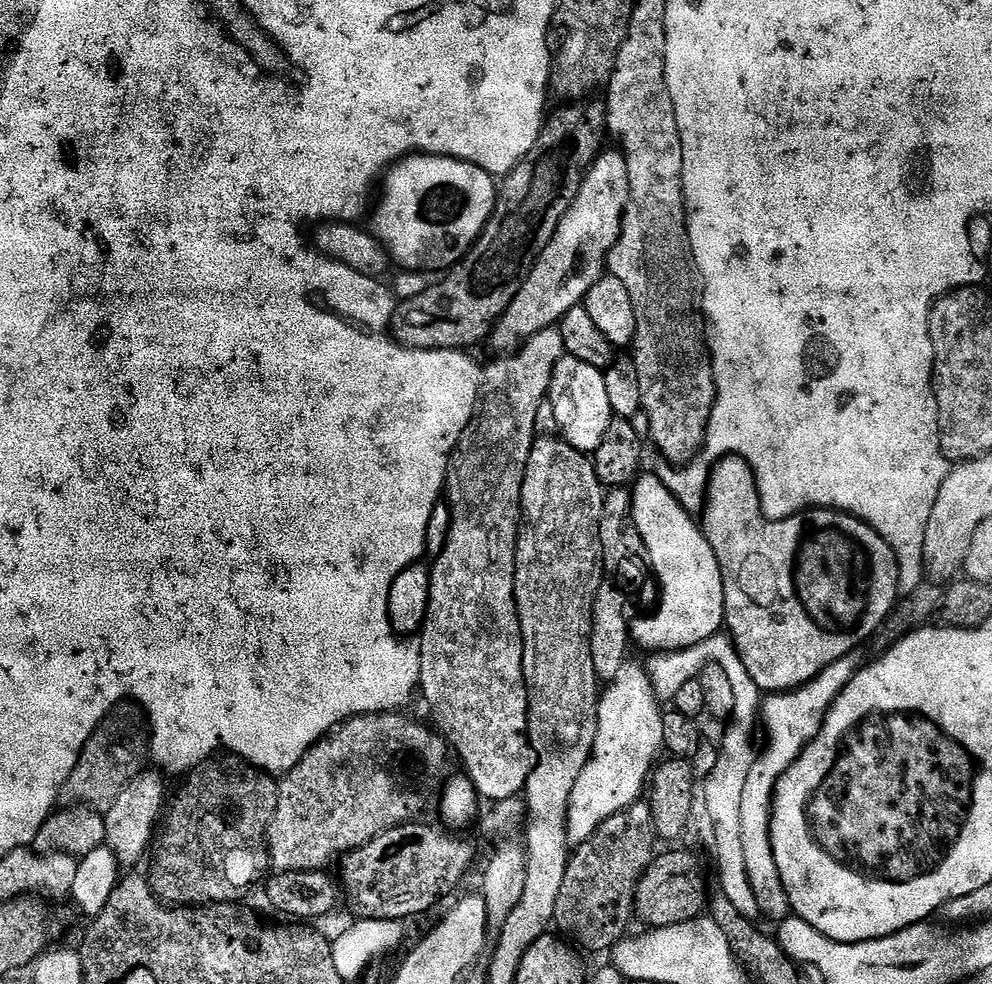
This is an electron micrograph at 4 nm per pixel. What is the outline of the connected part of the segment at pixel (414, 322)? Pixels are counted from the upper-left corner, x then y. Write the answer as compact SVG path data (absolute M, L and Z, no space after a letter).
M560 106L553 116L549 115L545 119L544 127L540 129L538 134L538 142L534 142L532 147L521 160L516 163L514 171L508 173L503 177L502 183L498 188L498 195L496 197L496 210L492 217L486 222L486 226L480 232L479 238L476 239L475 244L465 252L463 258L457 264L452 265L447 269L446 274L439 277L437 284L432 284L429 288L421 290L417 296L412 296L404 305L397 307L392 314L392 323L390 325L390 336L397 344L403 344L405 348L421 348L422 350L434 350L435 348L450 348L453 350L472 350L475 344L480 344L489 339L492 335L492 330L496 326L497 320L503 316L507 310L510 302L516 297L516 289L521 283L522 277L525 275L526 269L535 261L536 257L540 255L540 251L548 244L548 239L554 234L554 230L558 226L558 222L566 214L566 210L574 202L574 198L578 194L581 182L584 181L584 173L592 166L592 161L596 159L598 153L601 151L600 135L605 135L606 132L606 112L603 107L600 108L580 108L584 106Z

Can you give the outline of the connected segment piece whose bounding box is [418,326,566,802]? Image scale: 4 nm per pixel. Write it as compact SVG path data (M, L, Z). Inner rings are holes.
M553 326L528 337L511 354L501 355L500 360L493 362L489 368L483 369L480 378L480 391L476 393L476 405L472 411L472 420L462 430L456 440L456 448L448 461L448 478L446 481L446 503L448 513L452 516L448 537L444 549L430 564L430 594L428 595L428 609L424 615L424 623L418 633L418 647L420 649L420 683L419 695L424 695L428 708L432 711L431 723L435 725L441 736L448 741L451 751L464 759L463 771L472 785L476 787L477 797L484 796L491 802L510 800L519 797L524 791L528 775L532 769L530 749L528 747L528 695L524 686L524 644L520 641L520 619L516 614L516 540L520 536L520 499L522 498L522 482L524 471L528 465L528 455L534 441L537 439L536 419L540 416L540 403L545 403L548 387L554 374L554 366L565 356L564 343L559 327Z

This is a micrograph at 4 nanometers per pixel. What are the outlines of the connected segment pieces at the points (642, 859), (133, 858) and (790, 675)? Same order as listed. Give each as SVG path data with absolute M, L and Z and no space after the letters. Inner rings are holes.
M646 802L631 804L606 818L591 838L571 853L562 878L562 890L558 890L555 931L577 949L585 948L588 952L607 953L625 939L629 929L624 911L629 911L636 884L651 866L652 840L652 811Z
M145 770L135 776L126 786L126 790L122 790L122 794L118 794L115 802L103 813L104 844L116 857L117 865L138 865L136 863L143 858L144 851L147 848L149 851L154 840L154 833L158 828L158 821L165 811L164 784L159 780L161 777L155 771L152 771L153 773L151 771ZM152 831L154 831L153 836Z
M723 456L717 464L713 464L712 471L708 474L707 491L704 493L703 516L703 534L710 542L710 550L714 550L718 567L722 570L726 632L735 644L736 652L740 655L740 661L744 663L749 678L761 693L790 692L793 688L800 688L810 682L819 672L826 670L830 662L838 662L838 658L857 651L861 647L859 644L866 643L868 639L869 643L896 607L900 592L900 564L897 563L891 546L869 524L856 516L849 516L847 512L837 512L835 508L814 508L807 512L797 512L795 516L788 516L785 520L764 519L764 515L760 513L760 496L756 493L756 476L740 456Z

